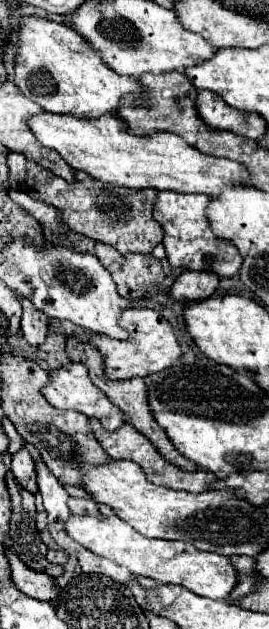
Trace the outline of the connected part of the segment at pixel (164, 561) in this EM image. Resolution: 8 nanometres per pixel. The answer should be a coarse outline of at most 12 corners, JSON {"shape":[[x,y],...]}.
{"shape":[[72,516],[90,552],[162,584],[226,600],[230,558],[146,538],[118,516]]}

